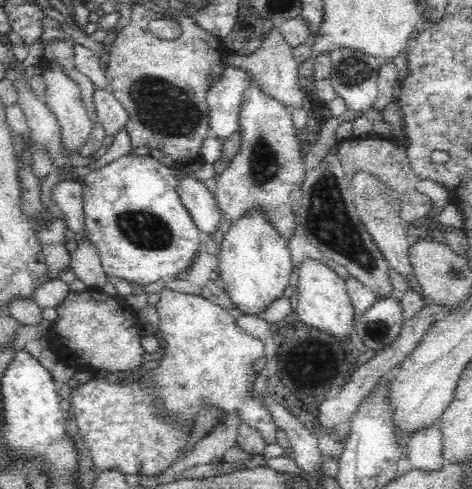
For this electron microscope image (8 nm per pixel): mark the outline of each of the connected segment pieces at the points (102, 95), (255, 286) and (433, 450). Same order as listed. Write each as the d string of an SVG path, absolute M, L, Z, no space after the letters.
M109 89L95 90L93 104L97 112L99 126L105 129L107 136L115 137L128 121L128 114L118 103Z
M250 210L250 213L242 214L229 228L220 231L219 242L220 257L216 271L225 284L226 294L240 313L259 316L268 305L282 297L290 285L290 274L295 266L292 265L286 239L278 235L265 214Z
M439 418L428 428L418 428L412 434L407 446L407 458L410 466L418 470L438 470L440 466L446 464L440 455L441 438Z

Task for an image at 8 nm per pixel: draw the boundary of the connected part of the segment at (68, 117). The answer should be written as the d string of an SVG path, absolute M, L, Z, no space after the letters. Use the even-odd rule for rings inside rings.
M42 64L46 80L44 102L59 125L60 145L66 155L79 154L94 126L81 100L79 87L58 66ZM52 68L52 70L46 70Z

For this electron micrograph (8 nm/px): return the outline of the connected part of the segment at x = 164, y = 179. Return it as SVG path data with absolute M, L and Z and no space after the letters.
M134 153L122 155L113 162L80 179L82 186L82 213L84 237L90 239L98 251L98 259L106 276L123 278L131 284L148 286L158 280L178 276L192 263L199 247L203 247L203 234L198 231L190 213L178 194L178 176L149 155Z

